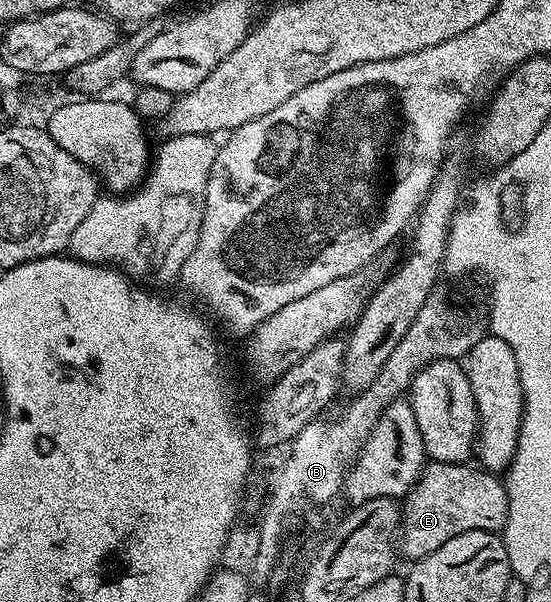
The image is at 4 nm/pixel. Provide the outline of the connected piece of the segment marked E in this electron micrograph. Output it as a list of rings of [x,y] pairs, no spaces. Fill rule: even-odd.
[[[426,463],[416,486],[403,498],[399,552],[409,562],[422,560],[427,554],[439,550],[443,542],[467,534],[467,530],[500,533],[504,529],[509,519],[509,499],[504,483],[498,477],[496,480],[492,471],[469,467],[468,463]]]

